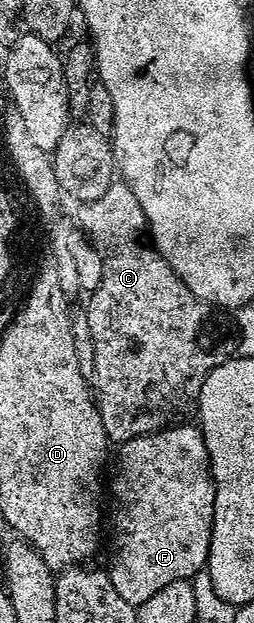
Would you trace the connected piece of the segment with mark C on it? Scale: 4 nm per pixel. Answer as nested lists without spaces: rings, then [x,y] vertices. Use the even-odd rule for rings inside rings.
[[[114,181],[107,189],[107,193],[103,193],[103,197],[99,197],[90,203],[82,203],[76,209],[78,210],[78,225],[86,231],[82,232],[99,253],[99,261],[103,261],[101,283],[88,296],[89,303],[87,302],[85,307],[87,325],[91,325],[91,341],[95,349],[95,369],[91,376],[91,383],[95,388],[97,408],[101,414],[103,429],[107,433],[109,442],[113,445],[120,445],[129,439],[134,439],[140,435],[149,435],[153,431],[160,431],[170,426],[176,420],[173,419],[176,415],[192,416],[197,410],[197,402],[199,401],[199,393],[203,389],[203,381],[207,381],[207,377],[213,372],[213,368],[217,366],[219,360],[211,355],[209,348],[203,342],[203,332],[207,318],[206,304],[202,303],[199,297],[195,297],[195,293],[191,293],[191,289],[187,289],[187,285],[183,285],[183,281],[173,272],[171,265],[167,265],[167,261],[147,238],[145,214],[143,209],[139,209],[139,201],[136,200],[135,193],[131,193],[129,186],[124,181]]]

